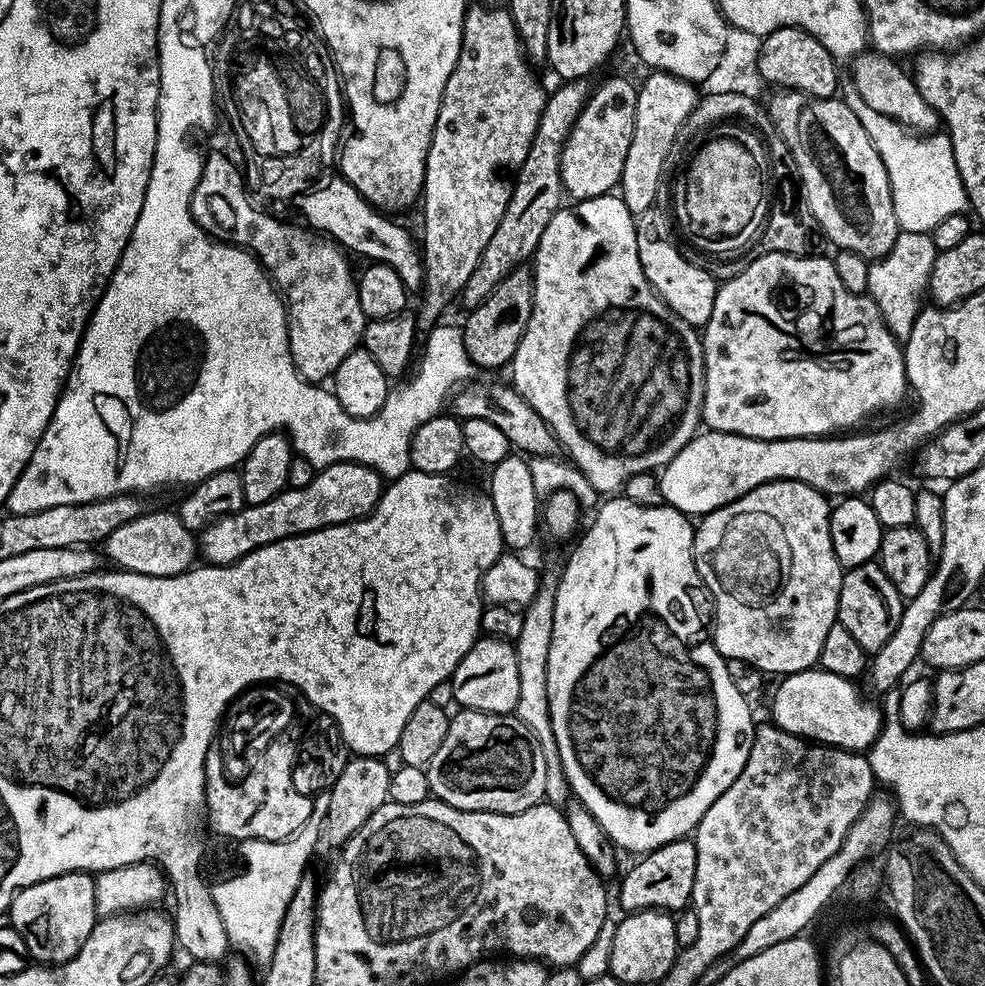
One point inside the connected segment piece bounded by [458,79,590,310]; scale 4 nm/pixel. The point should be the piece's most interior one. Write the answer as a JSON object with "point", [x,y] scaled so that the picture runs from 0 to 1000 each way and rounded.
{"point":[545,190]}

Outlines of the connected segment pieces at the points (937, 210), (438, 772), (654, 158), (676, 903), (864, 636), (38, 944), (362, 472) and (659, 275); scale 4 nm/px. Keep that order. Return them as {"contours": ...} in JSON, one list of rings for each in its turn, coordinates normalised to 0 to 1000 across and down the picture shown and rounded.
{"contours":[[[[858,84],[855,100],[875,124],[875,132],[883,136],[895,168],[904,181],[904,197],[908,201],[908,221],[912,221],[915,234],[945,236],[952,225],[964,221],[964,217],[979,217],[984,214],[983,198],[973,176],[973,164],[969,164],[969,152],[960,136],[931,136],[899,116],[891,116],[879,108],[865,84]]],[[[472,718],[464,721],[464,726],[460,725],[455,731],[455,739],[453,740],[453,748],[449,753],[449,758],[441,765],[441,769],[435,774],[432,780],[435,784],[435,792],[437,793],[437,804],[442,810],[448,811],[451,815],[461,817],[465,822],[473,822],[474,824],[505,824],[506,826],[526,826],[530,822],[540,819],[544,815],[549,814],[553,810],[552,802],[556,799],[556,771],[554,761],[546,753],[546,748],[538,740],[538,736],[534,736],[534,732],[530,732],[527,726],[517,724],[502,724],[501,722],[486,722],[480,718]]],[[[665,71],[657,75],[659,77],[648,85],[644,136],[640,140],[640,152],[636,152],[636,164],[631,164],[631,176],[627,188],[628,199],[647,221],[653,220],[653,215],[661,213],[662,206],[670,195],[670,177],[673,176],[674,170],[676,174],[686,137],[701,120],[709,100],[708,86],[704,82]]],[[[691,850],[665,860],[663,864],[651,867],[650,872],[629,892],[629,917],[635,926],[651,925],[657,921],[669,921],[683,927],[699,920],[705,890],[709,882],[707,853],[703,850]]],[[[892,571],[876,572],[860,577],[855,586],[849,627],[853,634],[863,639],[863,647],[875,655],[878,663],[887,663],[899,655],[904,643],[912,639],[912,631],[918,622],[919,605],[912,602],[908,590],[899,586]]],[[[68,884],[19,902],[10,922],[10,940],[22,947],[29,971],[39,978],[62,978],[75,972],[98,932],[97,895],[87,884]]],[[[335,471],[322,478],[315,493],[291,494],[274,505],[274,509],[253,511],[246,518],[229,521],[204,535],[201,541],[202,563],[211,574],[237,572],[274,550],[365,527],[381,515],[391,494],[386,480],[380,475],[373,475],[371,471]]],[[[654,229],[647,230],[646,244],[648,245],[648,262],[652,266],[652,274],[660,286],[660,290],[673,302],[688,318],[692,325],[701,327],[704,331],[718,329],[721,318],[725,314],[725,302],[729,285],[717,274],[705,270],[696,262],[692,262],[690,252],[682,248],[678,243],[669,243],[662,239],[662,235]]]]}

